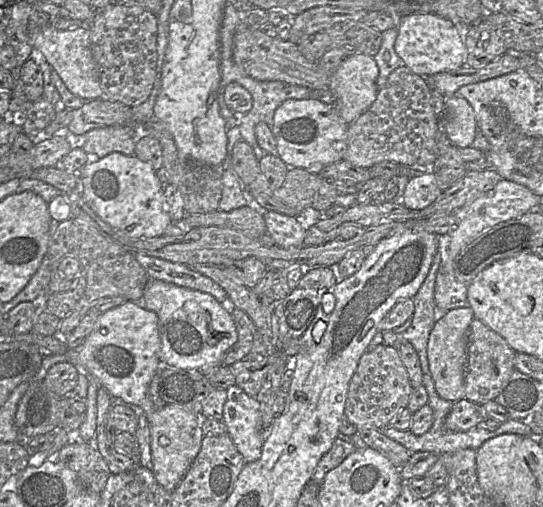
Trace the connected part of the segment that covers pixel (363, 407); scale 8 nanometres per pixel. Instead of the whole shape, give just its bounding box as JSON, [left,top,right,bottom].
[344,344,412,429]

